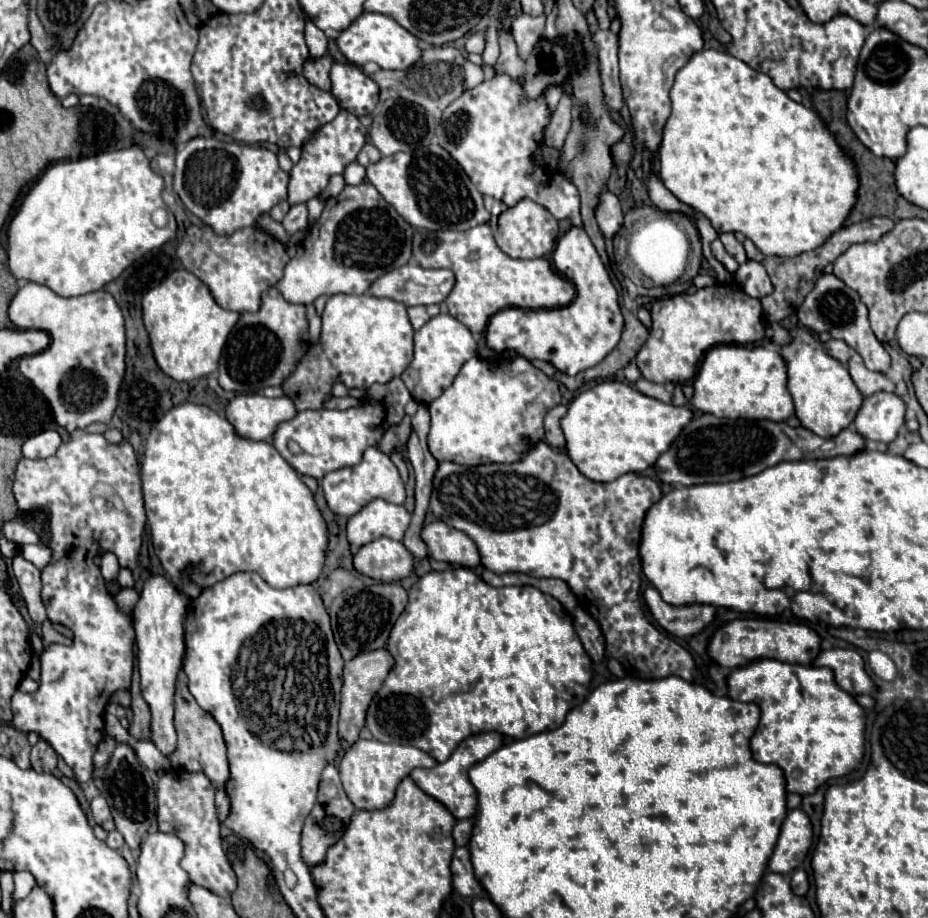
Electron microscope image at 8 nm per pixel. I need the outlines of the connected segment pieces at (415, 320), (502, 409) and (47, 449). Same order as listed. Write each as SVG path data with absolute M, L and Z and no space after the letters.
M436 304L432 306L412 306L408 308L408 316L410 316L410 322L414 326L414 330L422 328L430 318L434 318L436 314L440 314L440 308Z
M478 356L470 358L454 378L452 386L436 398L430 408L430 434L428 434L428 448L438 462L458 462L464 466L478 466L478 464L512 464L524 458L524 452L532 450L532 444L538 444L544 438L544 416L548 408L560 404L560 388L558 382L548 378L542 370L534 368L532 362L526 358L508 358L502 362L486 362Z
M44 430L32 438L28 438L22 446L22 454L26 458L48 458L62 444L62 438L54 430Z

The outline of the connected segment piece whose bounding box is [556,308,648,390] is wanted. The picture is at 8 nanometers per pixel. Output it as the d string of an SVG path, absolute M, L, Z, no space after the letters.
M622 308L622 314L624 314L622 338L620 338L618 346L600 364L596 364L590 370L584 370L582 374L578 374L574 378L570 378L566 374L556 374L556 378L560 382L564 382L568 386L568 390L578 390L582 384L586 384L590 380L596 380L596 378L610 378L610 376L614 376L620 368L624 368L636 356L640 346L646 342L648 330L644 328L644 324L632 312L628 312L626 308Z

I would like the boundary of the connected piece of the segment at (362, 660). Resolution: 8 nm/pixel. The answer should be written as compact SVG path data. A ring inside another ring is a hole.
M378 648L376 652L360 652L356 658L346 662L344 666L344 686L342 686L342 702L340 702L340 738L348 744L358 740L358 732L364 728L366 710L372 702L372 696L380 690L388 672L392 670L392 654L386 648Z

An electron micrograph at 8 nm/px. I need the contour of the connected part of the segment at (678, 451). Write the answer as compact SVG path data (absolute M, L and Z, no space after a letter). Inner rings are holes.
M712 414L694 418L674 440L670 450L656 462L658 478L672 486L694 486L706 482L732 482L754 476L764 468L776 466L784 460L832 458L850 456L864 450L864 438L852 428L842 430L834 438L820 438L814 432L798 426L790 428L786 422L772 420L722 420Z

